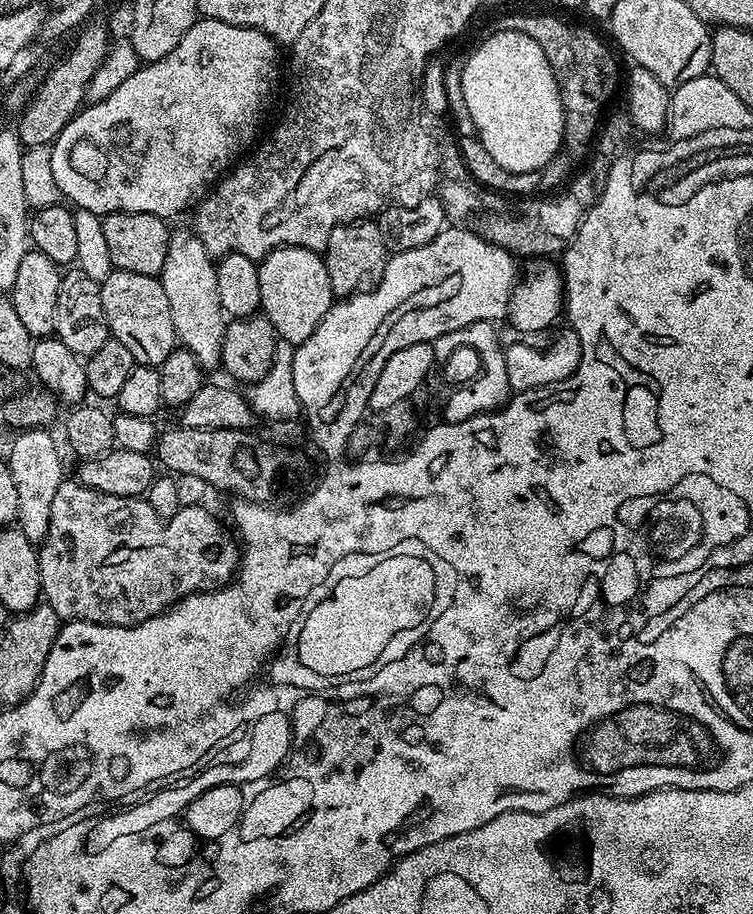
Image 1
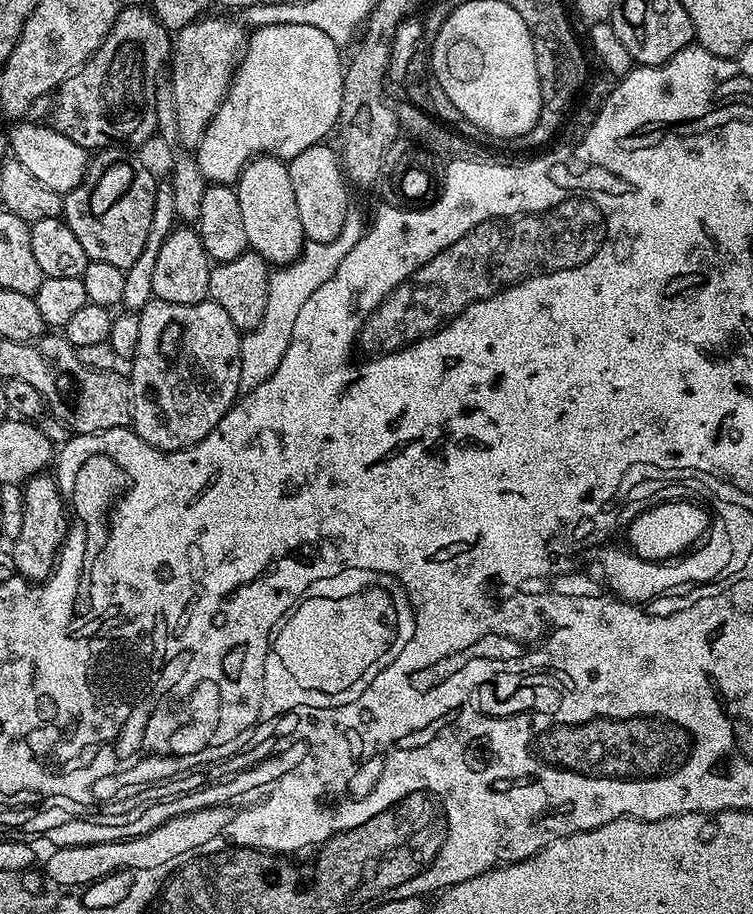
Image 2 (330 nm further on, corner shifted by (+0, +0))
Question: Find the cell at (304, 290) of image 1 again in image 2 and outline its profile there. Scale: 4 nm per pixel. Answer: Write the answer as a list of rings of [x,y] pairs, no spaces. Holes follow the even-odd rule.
[[[271,154],[257,156],[240,171],[240,179],[234,187],[238,194],[238,206],[242,206],[242,226],[246,226],[249,249],[272,266],[294,263],[300,257],[306,239],[287,163]]]

